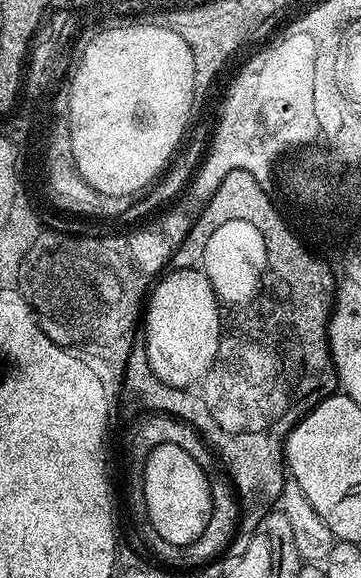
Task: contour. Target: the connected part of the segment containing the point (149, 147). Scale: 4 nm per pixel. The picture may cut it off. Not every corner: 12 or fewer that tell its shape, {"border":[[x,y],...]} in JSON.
{"border":[[163,29],[91,44],[74,159],[102,195],[143,194],[175,155],[192,61]]}

